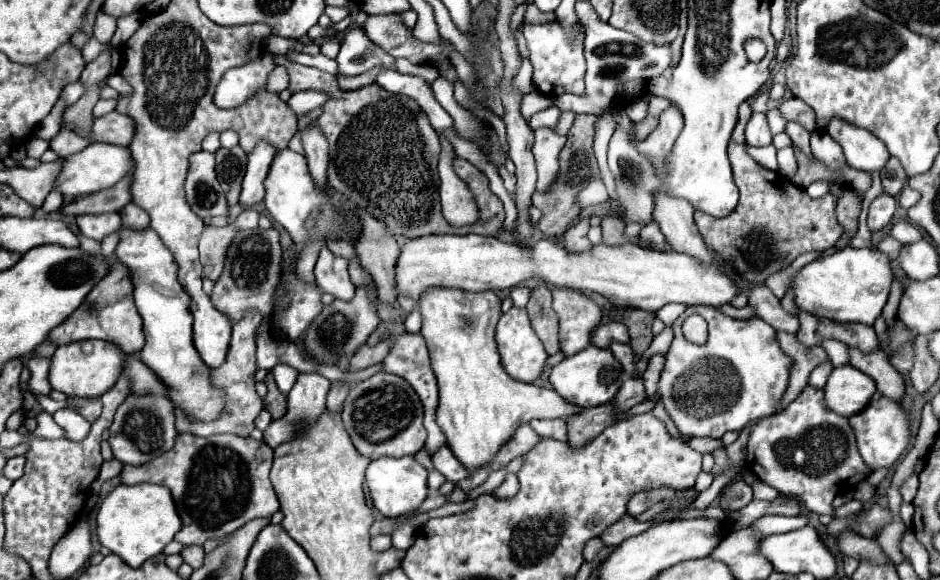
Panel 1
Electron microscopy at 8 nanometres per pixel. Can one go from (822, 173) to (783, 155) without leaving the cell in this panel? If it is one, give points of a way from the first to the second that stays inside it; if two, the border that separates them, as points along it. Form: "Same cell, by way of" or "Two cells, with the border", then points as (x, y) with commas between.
Two cells, with the border (792, 147), (794, 150), (795, 158), (798, 162), (797, 175), (792, 179)

